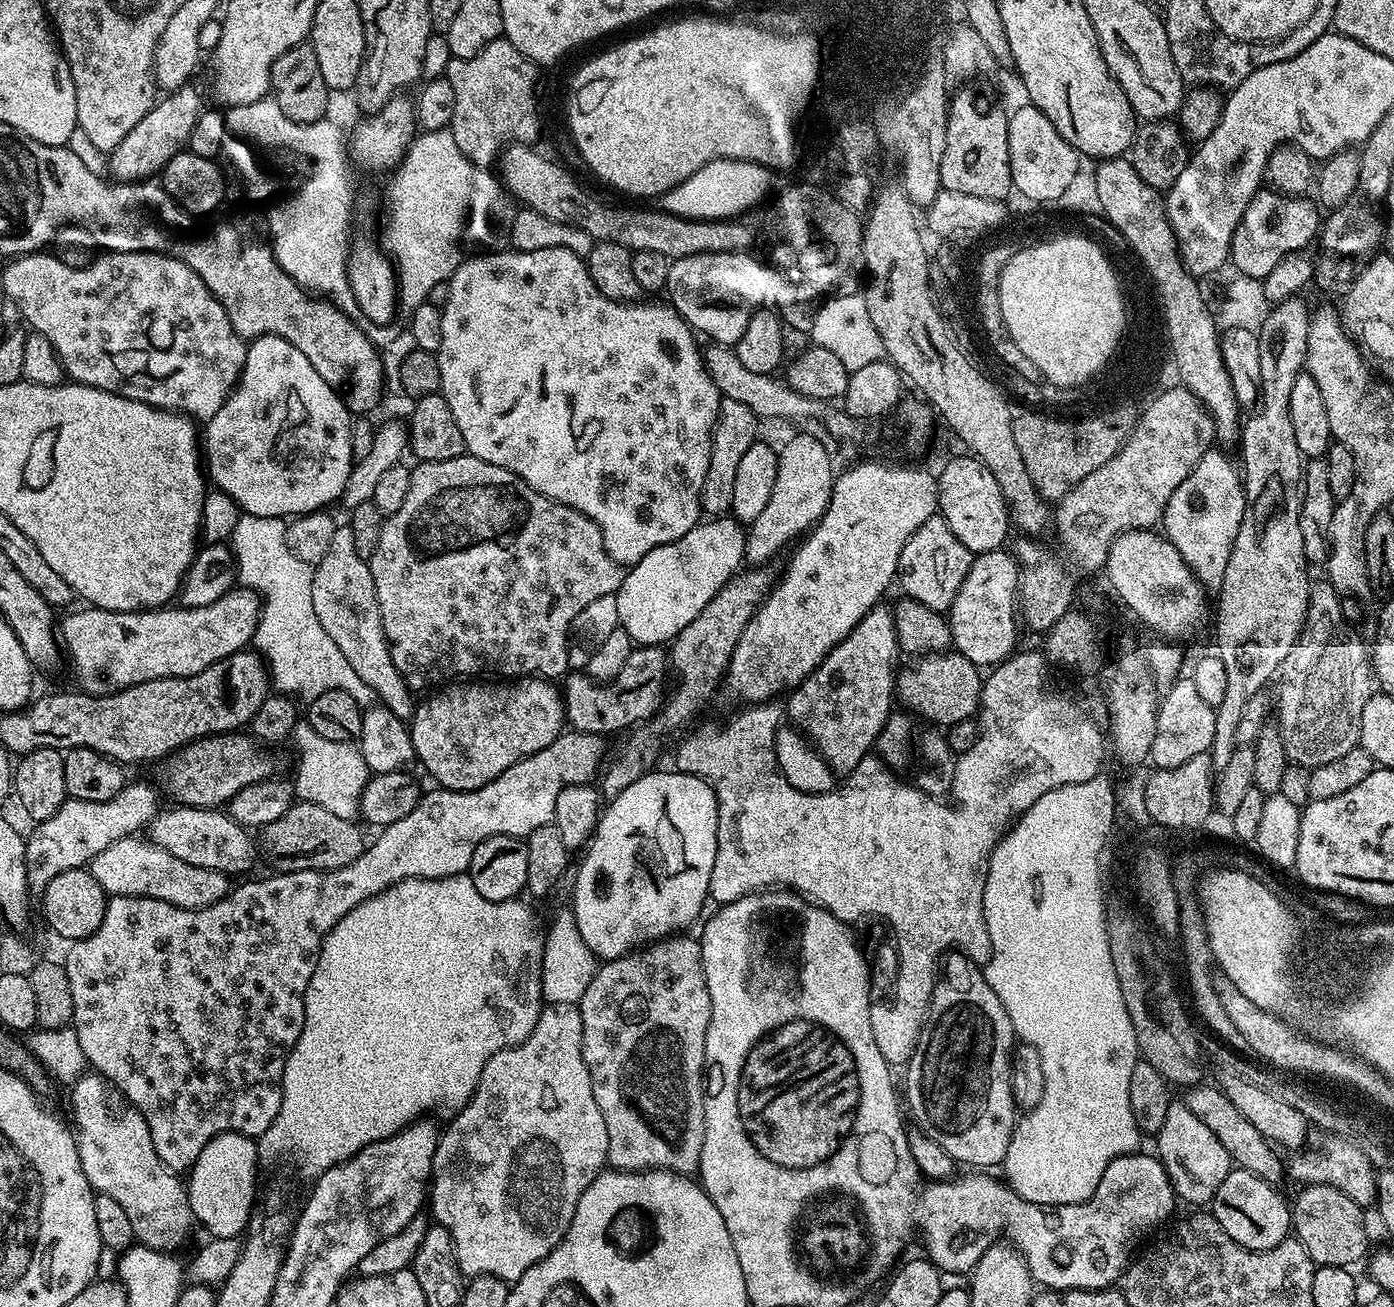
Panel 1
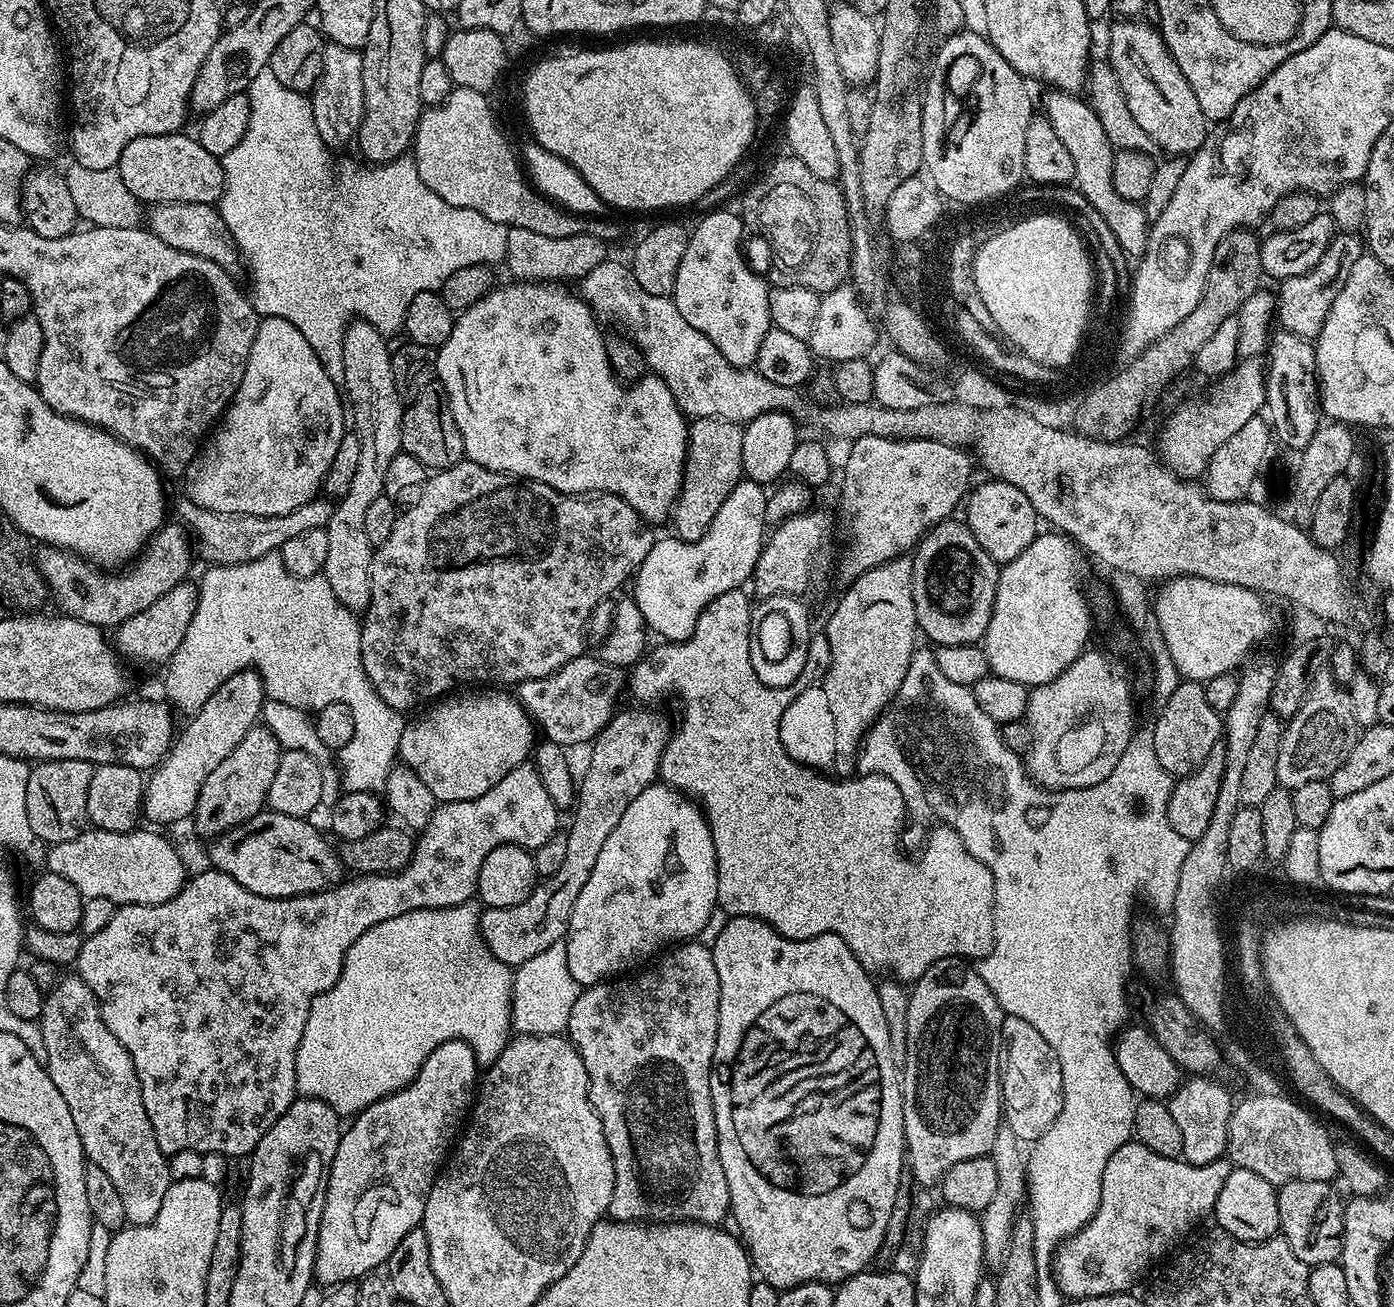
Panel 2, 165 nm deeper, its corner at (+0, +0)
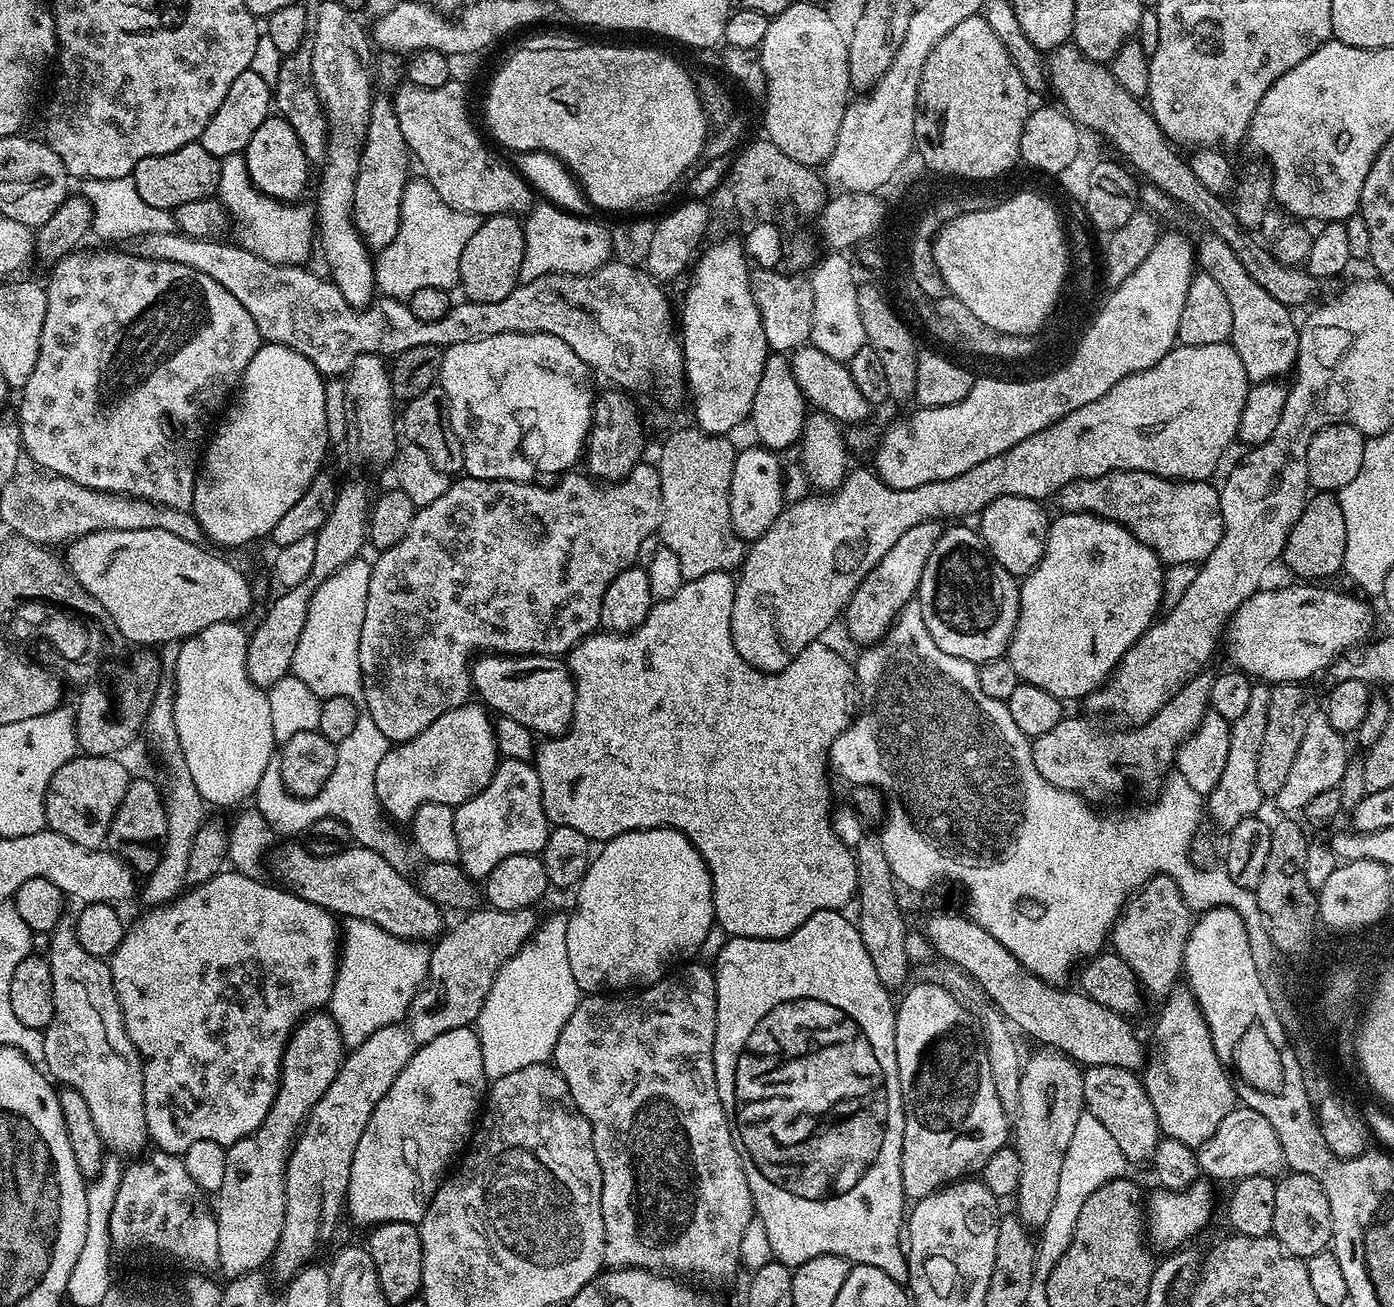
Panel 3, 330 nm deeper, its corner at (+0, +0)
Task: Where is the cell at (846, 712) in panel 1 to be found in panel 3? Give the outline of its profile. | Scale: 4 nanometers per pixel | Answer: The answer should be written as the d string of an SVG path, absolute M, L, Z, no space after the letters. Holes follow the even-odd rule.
M935 520L922 522L918 526L910 526L910 530L906 530L906 534L902 534L902 538L898 538L898 542L890 546L890 550L886 550L884 557L871 568L868 576L856 587L856 593L850 598L846 609L846 620L848 616L848 632L860 643L860 646L871 646L881 640L888 633L889 628L896 623L896 617L900 615L900 611L917 595L922 570L926 570L926 562L938 542L941 531L941 525Z

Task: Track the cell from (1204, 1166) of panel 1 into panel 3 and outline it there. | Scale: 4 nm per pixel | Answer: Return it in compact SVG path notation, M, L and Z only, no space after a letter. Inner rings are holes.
M1191 987L1173 988L1163 1004L1164 1009L1156 1020L1156 1033L1146 1052L1142 1081L1157 1114L1161 1133L1167 1139L1199 1150L1214 1130L1222 1126L1222 1118L1237 1107L1238 1097L1228 1069L1214 1050L1206 1018Z

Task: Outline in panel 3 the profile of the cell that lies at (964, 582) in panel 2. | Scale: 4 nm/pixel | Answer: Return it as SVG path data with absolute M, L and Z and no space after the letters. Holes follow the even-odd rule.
M948 526L941 531L926 562L926 570L922 570L918 603L926 622L926 630L930 630L930 636L934 638L938 650L946 650L946 654L954 654L954 658L969 660L971 664L979 666L1001 659L1007 653L1020 613L1020 584L1017 577L1011 576L991 556L975 527L960 527L964 526Z

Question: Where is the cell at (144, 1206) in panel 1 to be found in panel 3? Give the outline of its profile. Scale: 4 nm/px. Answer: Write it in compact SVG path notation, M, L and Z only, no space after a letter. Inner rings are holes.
M62 922L47 937L50 978L54 982L54 1018L43 1029L45 1058L43 1067L57 1085L73 1088L86 1098L94 1126L102 1134L102 1142L109 1153L120 1158L136 1158L149 1143L144 1109L144 1065L142 1057L130 1042L124 1030L124 1019L118 998L114 994L114 982L107 963L101 957L90 954L82 942L78 942L76 928Z

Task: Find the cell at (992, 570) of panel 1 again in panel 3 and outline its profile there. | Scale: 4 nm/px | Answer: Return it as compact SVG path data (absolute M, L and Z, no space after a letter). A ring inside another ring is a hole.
M1064 512L1057 520L1055 517L1048 526L1048 548L1044 556L1033 572L1023 577L1020 584L1020 613L1006 653L1010 666L1014 666L1014 674L1018 674L1018 678L1023 683L1038 686L1046 690L1046 694L1054 694L1054 698L1058 698L1061 702L1080 699L1083 701L1107 681L1112 671L1118 666L1118 662L1126 654L1126 650L1130 650L1130 646L1134 646L1134 642L1138 642L1138 638L1142 638L1144 631L1157 619L1161 611L1160 603L1164 600L1163 570L1165 571L1162 561L1156 557L1156 551L1143 544L1124 524L1118 524L1113 520L1103 520L1100 516L1093 515L1092 512Z

